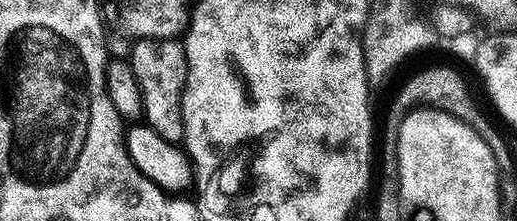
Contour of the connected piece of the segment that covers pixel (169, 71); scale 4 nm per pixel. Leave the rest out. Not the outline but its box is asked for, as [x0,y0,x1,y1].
[131,39,187,145]

